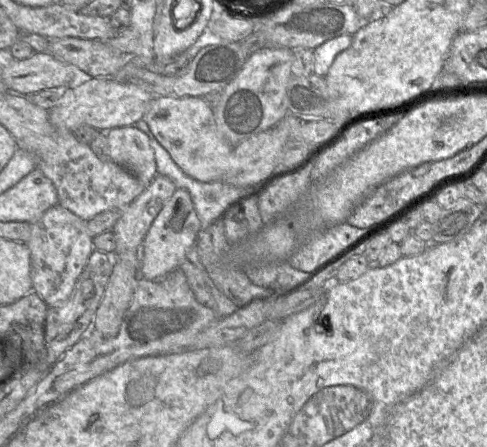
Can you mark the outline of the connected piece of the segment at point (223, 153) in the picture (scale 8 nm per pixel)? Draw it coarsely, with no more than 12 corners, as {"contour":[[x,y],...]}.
{"contour":[[154,96],[143,120],[187,175],[224,177],[233,146],[202,97]]}

